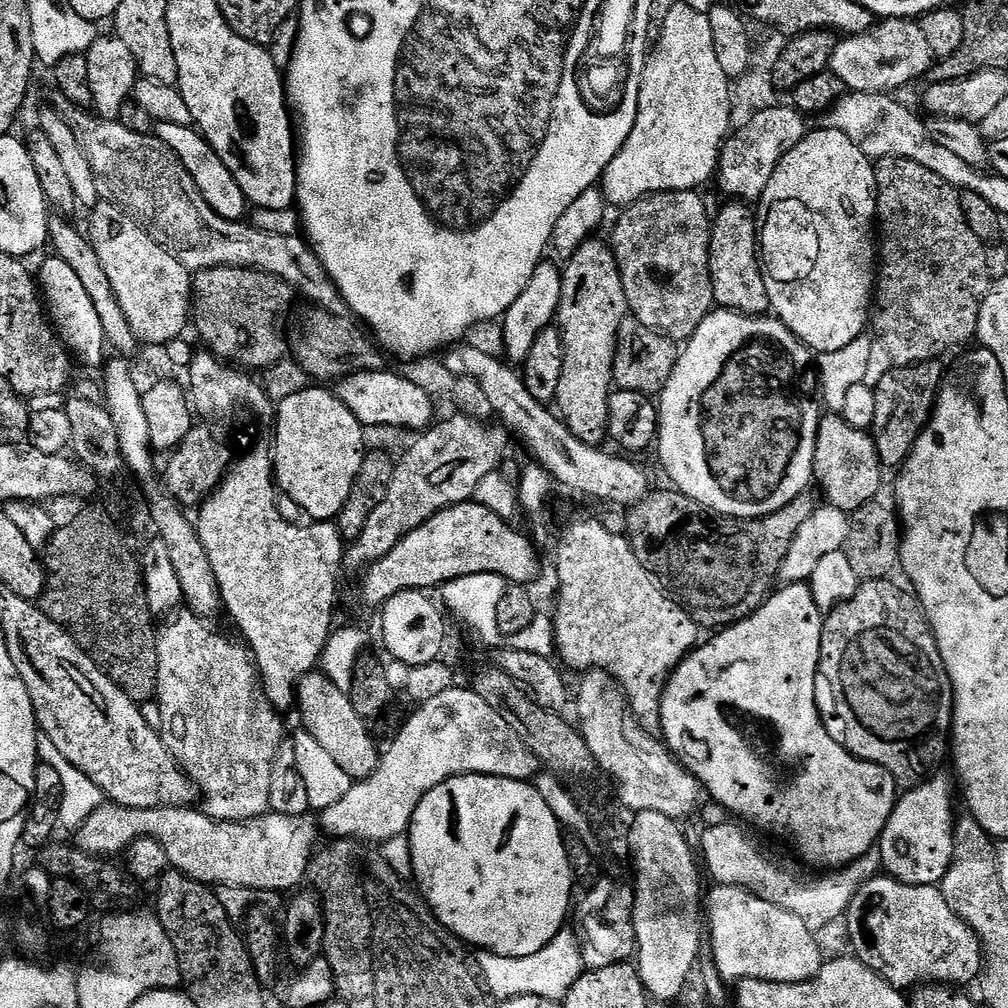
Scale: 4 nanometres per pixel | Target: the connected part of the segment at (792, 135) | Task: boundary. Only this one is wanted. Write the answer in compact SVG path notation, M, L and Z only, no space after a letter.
M777 106L772 110L758 113L750 124L733 131L725 139L725 144L720 149L718 174L728 174L728 188L726 189L726 182L718 182L721 193L732 198L744 198L744 195L755 197L763 192L782 157L790 147L804 139L806 122L803 115L793 108L785 108Z

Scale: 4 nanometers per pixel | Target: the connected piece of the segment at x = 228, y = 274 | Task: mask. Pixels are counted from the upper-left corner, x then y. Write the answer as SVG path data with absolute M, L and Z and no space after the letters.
M223 267L195 273L194 320L196 316L196 328L208 343L207 351L236 366L267 370L279 365L290 348L284 341L284 315L292 296L289 285L250 268Z

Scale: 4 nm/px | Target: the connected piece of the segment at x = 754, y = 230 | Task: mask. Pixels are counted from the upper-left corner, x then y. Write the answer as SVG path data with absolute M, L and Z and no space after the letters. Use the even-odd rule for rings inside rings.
M728 202L720 213L715 213L712 228L711 272L712 295L721 309L739 314L756 316L768 312L768 291L764 285L764 273L758 259L758 224L754 212L744 202ZM738 203L738 204L734 204Z

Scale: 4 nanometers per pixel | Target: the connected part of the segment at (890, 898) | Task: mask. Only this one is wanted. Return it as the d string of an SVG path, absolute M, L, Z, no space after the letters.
M876 874L864 881L848 904L846 921L848 936L852 939L855 959L895 988L909 990L915 984L948 986L975 981L981 974L981 942L966 919L959 917L946 902L941 889L934 884L904 884L887 874Z

